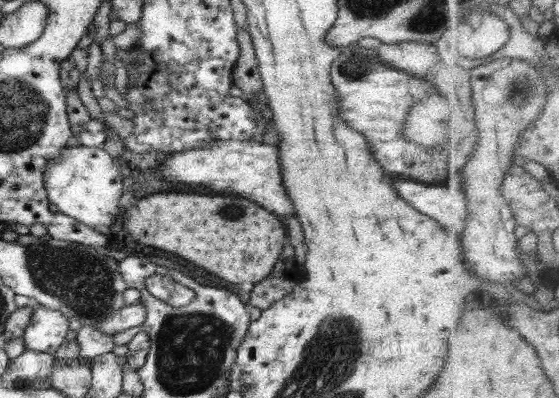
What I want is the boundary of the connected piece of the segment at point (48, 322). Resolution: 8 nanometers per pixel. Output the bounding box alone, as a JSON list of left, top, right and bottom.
[21,303,69,356]

